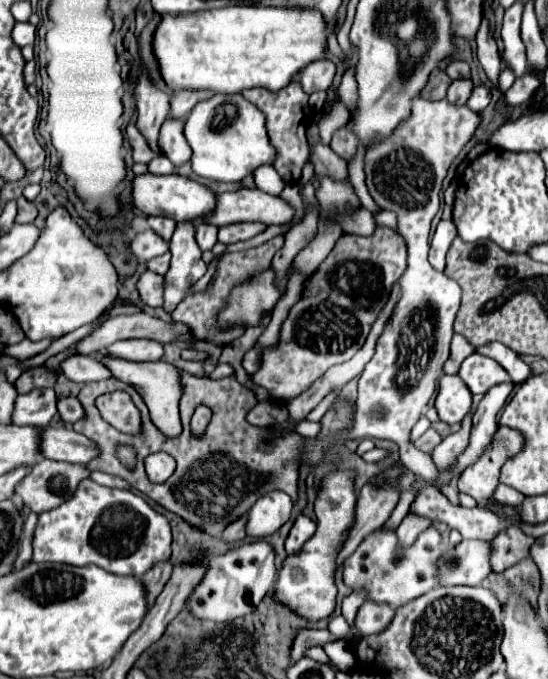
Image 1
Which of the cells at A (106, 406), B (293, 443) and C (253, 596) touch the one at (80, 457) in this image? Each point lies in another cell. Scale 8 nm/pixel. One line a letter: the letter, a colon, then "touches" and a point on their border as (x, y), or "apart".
A: apart
B: touches (89, 439)
C: apart

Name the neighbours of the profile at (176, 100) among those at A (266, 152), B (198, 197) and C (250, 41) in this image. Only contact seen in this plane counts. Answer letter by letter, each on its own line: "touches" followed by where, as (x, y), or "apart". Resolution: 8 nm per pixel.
A: touches (196, 105)
B: apart
C: touches (195, 89)

